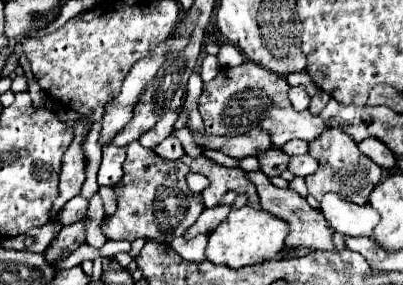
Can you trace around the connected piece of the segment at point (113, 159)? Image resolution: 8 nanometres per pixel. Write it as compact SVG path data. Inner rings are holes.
M104 146L102 148L102 166L98 170L98 184L100 186L114 186L122 178L122 164L126 160L126 150L118 146Z

